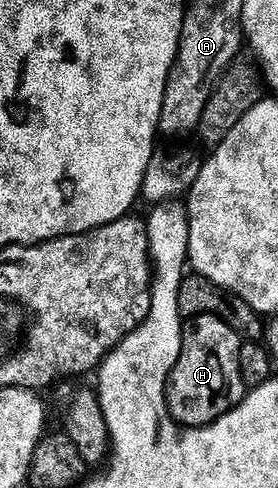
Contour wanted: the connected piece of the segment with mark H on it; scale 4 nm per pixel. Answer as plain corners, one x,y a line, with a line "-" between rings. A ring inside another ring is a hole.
196,316
184,325
181,346
172,361
173,369
168,369
165,386
165,404
178,424
185,428
206,428
240,406
247,395
239,374
242,343
237,331
217,316

